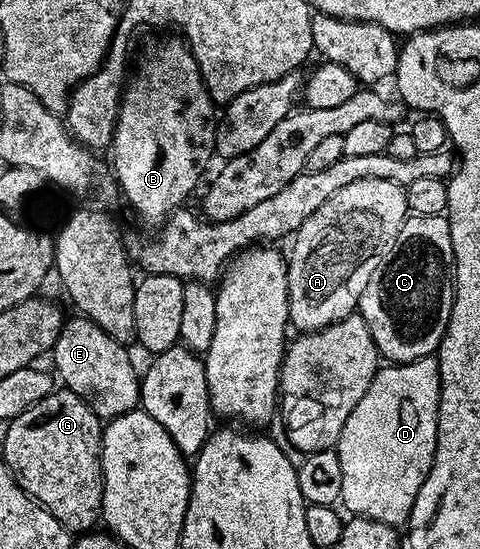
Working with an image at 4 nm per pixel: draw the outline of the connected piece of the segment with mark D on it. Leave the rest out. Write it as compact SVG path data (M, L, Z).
M438 356L422 357L404 365L387 363L380 367L361 403L357 403L349 419L345 419L345 427L339 436L337 452L341 459L342 508L347 508L348 514L356 517L368 517L396 527L406 526L417 499L417 491L421 491L421 483L425 483L435 458L438 422Z

